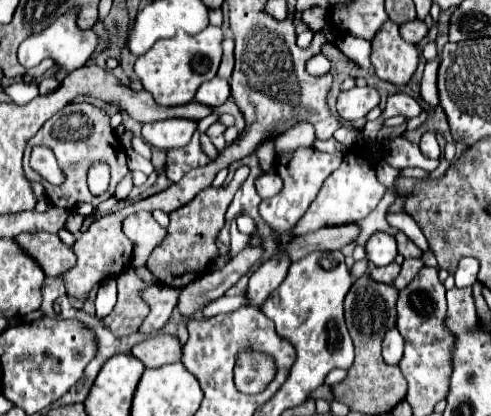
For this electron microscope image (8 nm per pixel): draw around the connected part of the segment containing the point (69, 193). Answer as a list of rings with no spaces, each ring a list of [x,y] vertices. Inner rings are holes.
[[[71,103],[69,107],[61,109],[53,119],[49,119],[33,139],[29,139],[27,147],[25,147],[25,157],[23,157],[23,171],[25,171],[25,177],[29,181],[35,181],[35,183],[41,183],[45,187],[45,193],[51,201],[53,207],[59,207],[59,209],[67,209],[67,211],[73,211],[77,203],[81,201],[87,201],[91,203],[93,207],[97,207],[101,201],[109,199],[117,187],[117,183],[127,175],[127,157],[125,157],[125,151],[115,135],[115,131],[111,129],[109,125],[109,117],[105,115],[103,109],[99,107],[93,107],[91,103]],[[35,145],[47,145],[53,149],[57,161],[59,161],[59,167],[65,175],[65,181],[59,185],[59,187],[53,187],[49,185],[43,177],[39,177],[31,167],[29,167],[29,153]],[[91,159],[97,161],[105,161],[111,169],[111,181],[109,181],[109,189],[103,193],[103,195],[93,195],[87,187],[87,169],[93,165]]]

